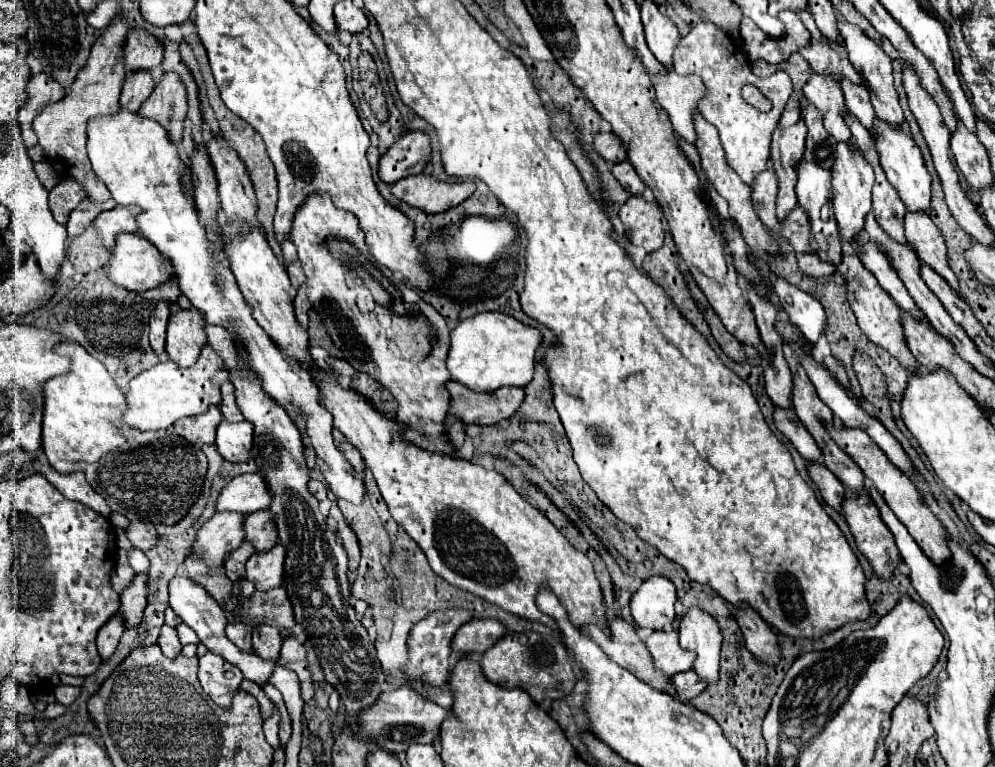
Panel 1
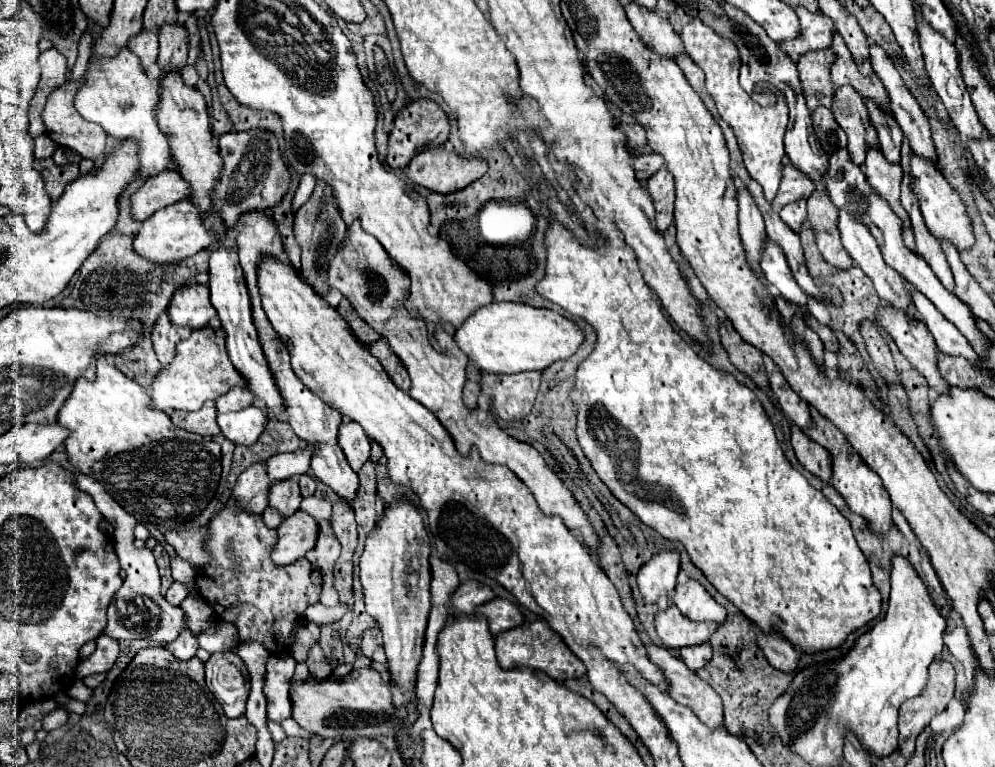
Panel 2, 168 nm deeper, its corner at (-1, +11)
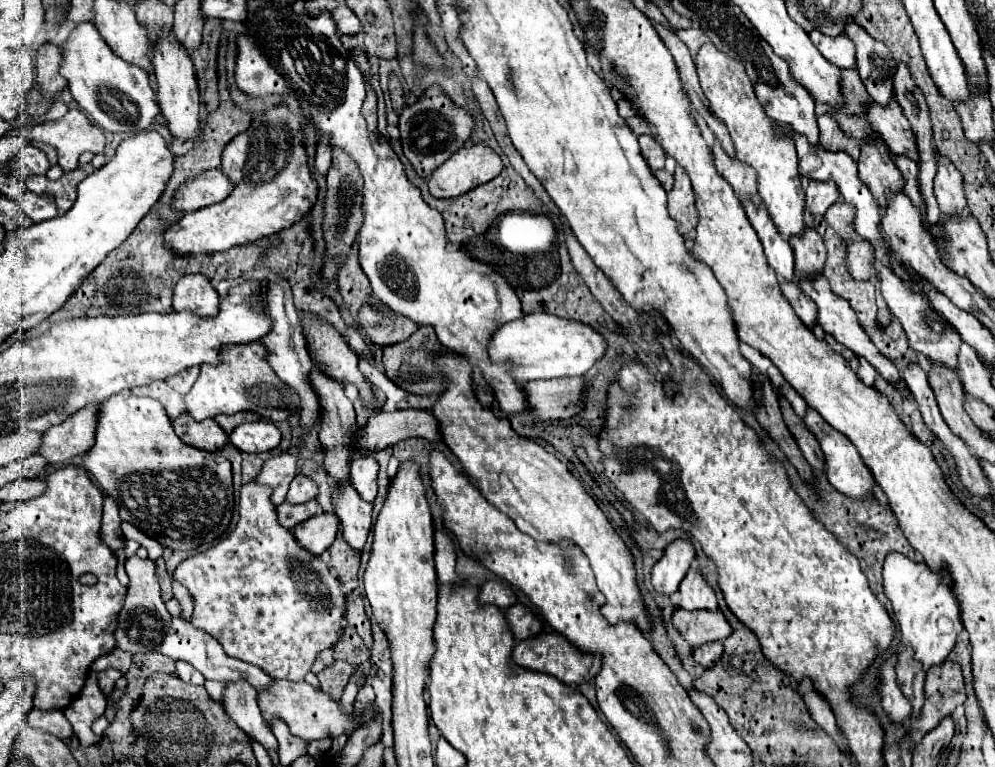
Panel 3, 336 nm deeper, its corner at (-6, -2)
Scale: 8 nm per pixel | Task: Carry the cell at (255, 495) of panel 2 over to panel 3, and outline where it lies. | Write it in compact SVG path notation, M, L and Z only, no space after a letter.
M279 455L279 457L271 457L263 463L259 475L257 475L257 483L259 485L267 485L273 489L271 493L271 503L275 507L279 507L285 501L289 483L295 477L295 469L297 469L297 459L291 455Z

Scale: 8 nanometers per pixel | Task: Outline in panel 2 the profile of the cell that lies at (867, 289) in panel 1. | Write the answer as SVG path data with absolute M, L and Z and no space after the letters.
M882 304L876 310L876 320L894 338L896 346L908 358L908 362L924 374L930 388L934 388L938 394L950 392L950 386L938 372L938 348L924 322L914 322L890 304Z

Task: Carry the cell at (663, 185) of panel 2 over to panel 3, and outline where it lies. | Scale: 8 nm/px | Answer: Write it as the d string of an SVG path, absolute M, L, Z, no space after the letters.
M677 167L675 171L675 183L673 189L667 193L667 209L669 215L679 223L679 233L683 233L685 239L695 237L695 199L693 199L693 189L689 183L689 177L683 173L683 169Z

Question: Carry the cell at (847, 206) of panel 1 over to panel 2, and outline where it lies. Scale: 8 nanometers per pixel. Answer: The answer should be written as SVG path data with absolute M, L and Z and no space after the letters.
M854 200L854 202L850 202L850 204L848 204L848 208L840 210L838 230L840 230L840 236L842 236L842 244L844 244L846 252L852 256L854 264L856 264L858 268L862 268L862 272L866 272L866 276L870 276L870 280L874 282L874 288L876 288L878 296L880 296L882 300L886 300L888 304L892 304L894 308L904 310L910 318L914 318L914 312L912 312L914 302L910 300L910 290L906 288L906 284L904 284L904 280L898 276L898 272L894 272L894 270L892 270L892 268L882 260L882 254L880 254L878 244L876 244L876 240L872 238L870 230L868 230L864 224L856 222L856 218L854 218L854 214L852 214L852 212L862 214L864 210L866 210L864 200L862 200L862 202L856 202L856 200Z

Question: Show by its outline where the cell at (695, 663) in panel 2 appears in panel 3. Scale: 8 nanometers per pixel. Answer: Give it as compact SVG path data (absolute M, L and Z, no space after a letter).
M707 643L707 645L703 645L703 647L699 647L699 649L693 651L693 659L703 669L711 669L719 661L721 653L723 653L723 645L721 643Z

